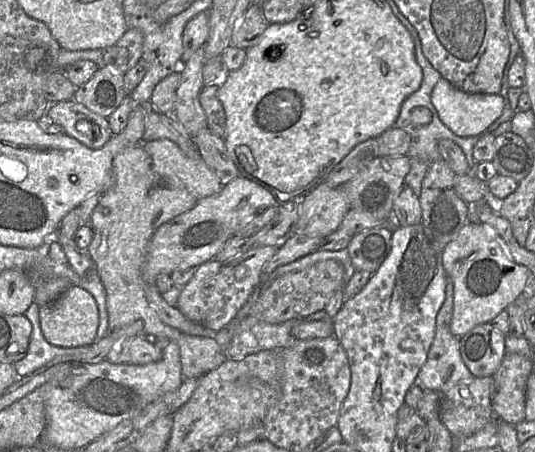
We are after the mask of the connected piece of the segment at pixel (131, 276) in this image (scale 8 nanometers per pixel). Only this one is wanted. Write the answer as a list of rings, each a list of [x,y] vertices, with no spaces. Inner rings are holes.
[[[139,144],[120,152],[112,164],[112,184],[102,193],[102,197],[93,210],[89,226],[93,231],[92,241],[87,249],[95,263],[97,274],[106,291],[106,309],[108,314],[108,331],[112,332],[136,320],[144,323],[144,337],[167,337],[175,341],[180,348],[181,372],[184,379],[200,378],[205,373],[217,368],[225,361],[225,349],[222,349],[211,336],[193,336],[181,332],[163,323],[150,306],[145,293],[143,266],[148,247],[156,229],[176,216],[183,214],[197,204],[198,199],[183,185],[180,179],[163,179],[152,167],[152,160]]]

